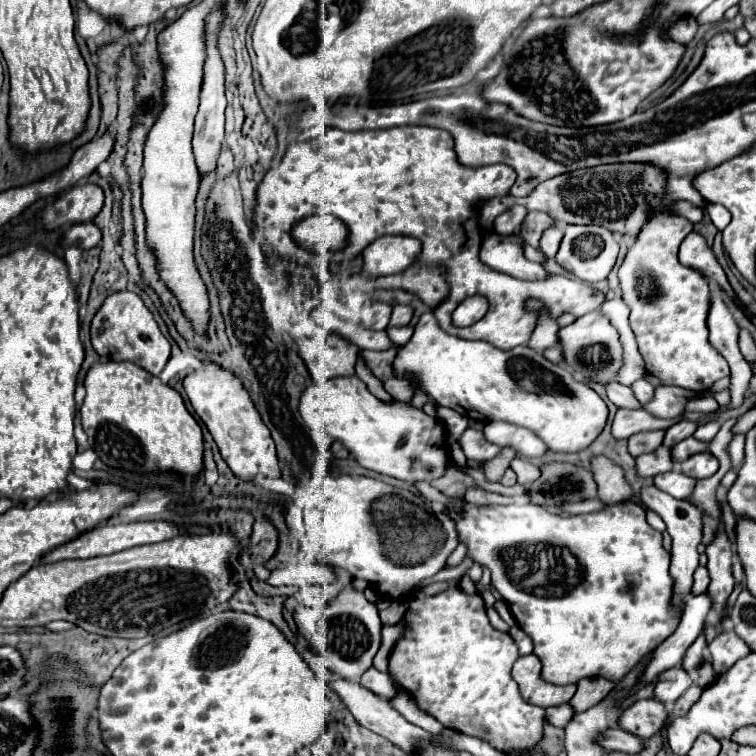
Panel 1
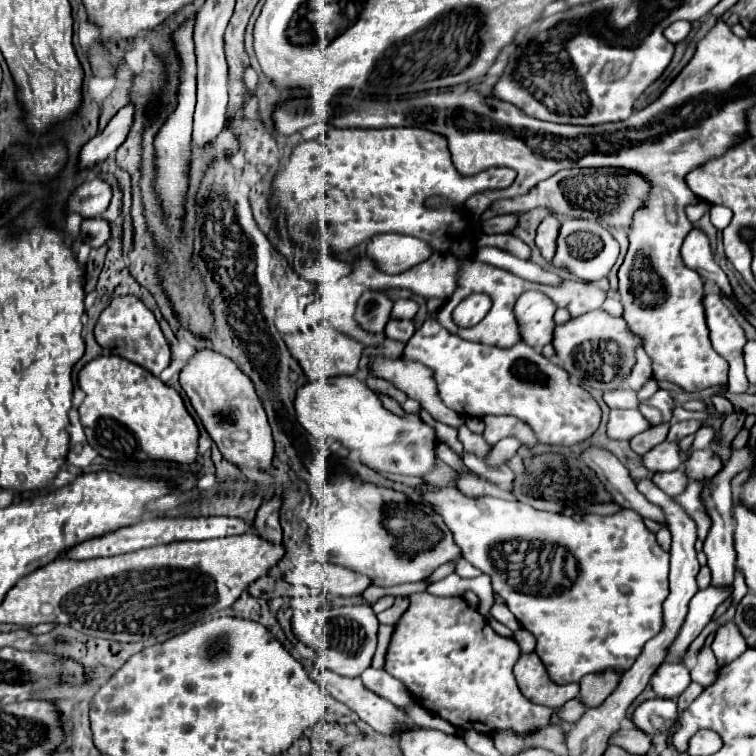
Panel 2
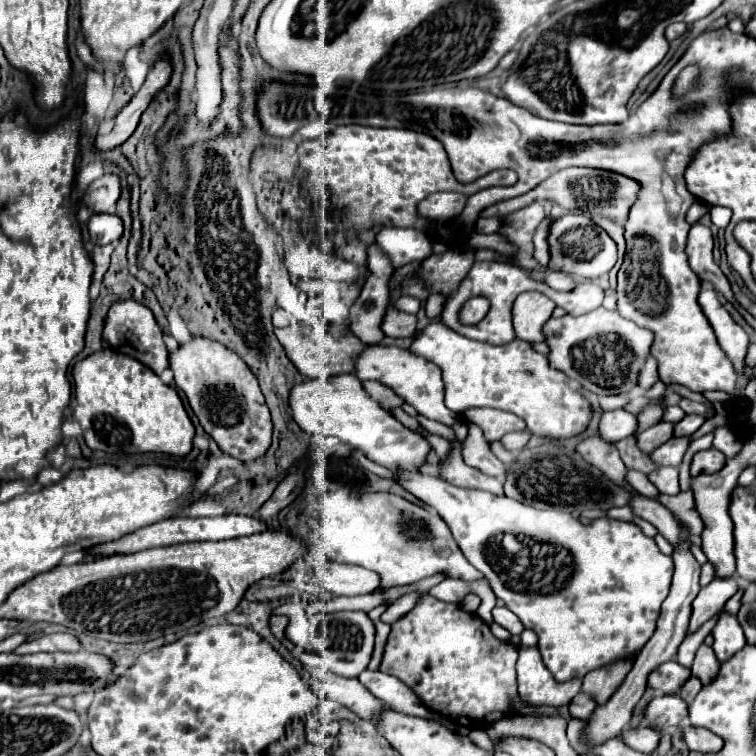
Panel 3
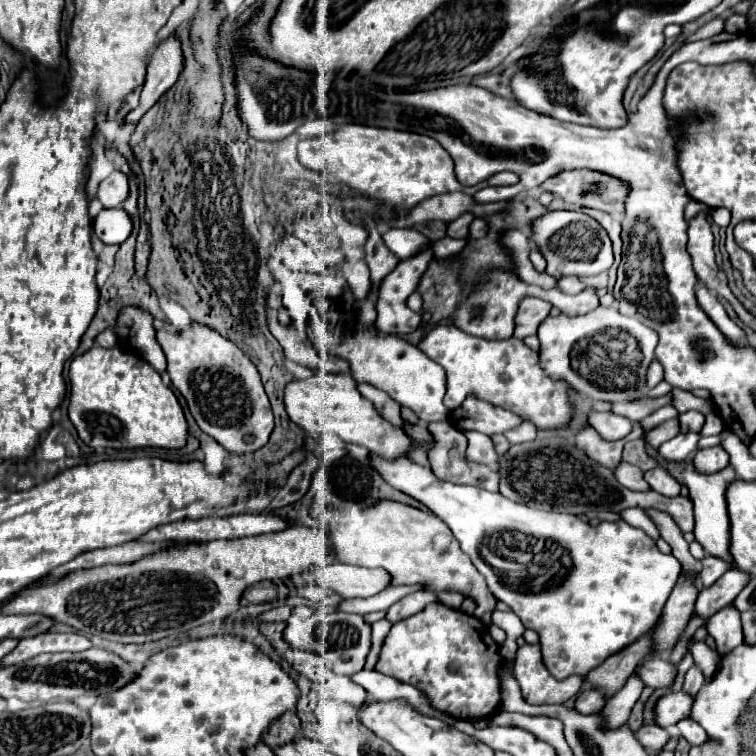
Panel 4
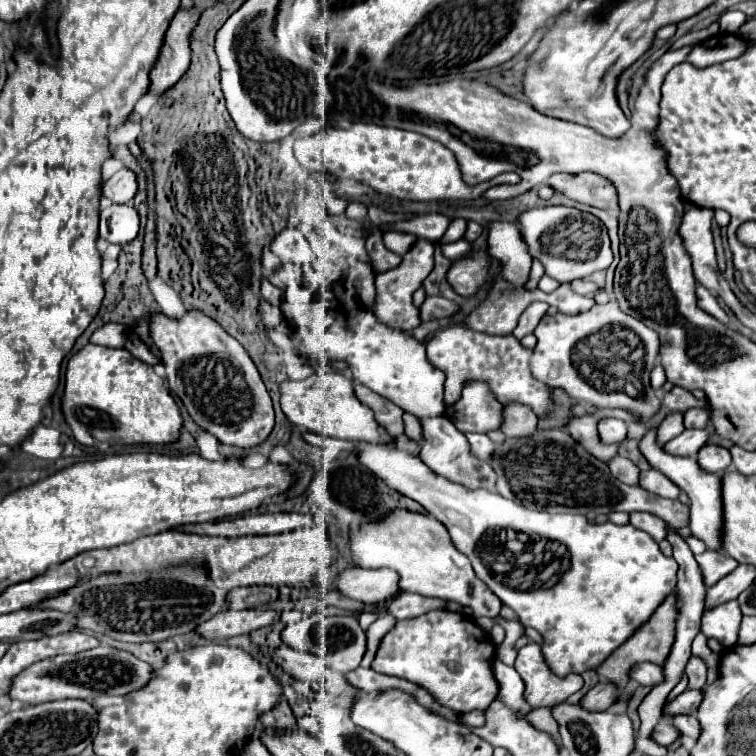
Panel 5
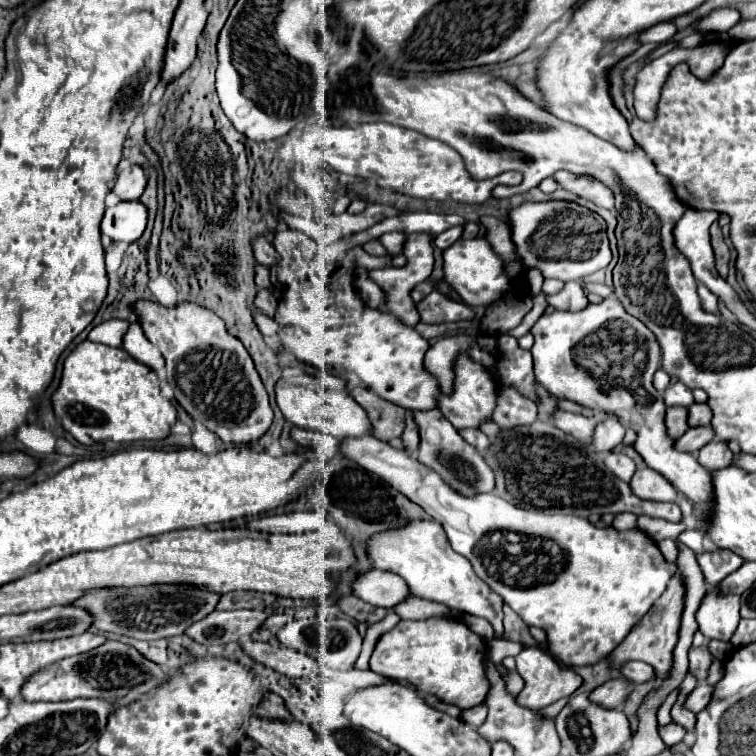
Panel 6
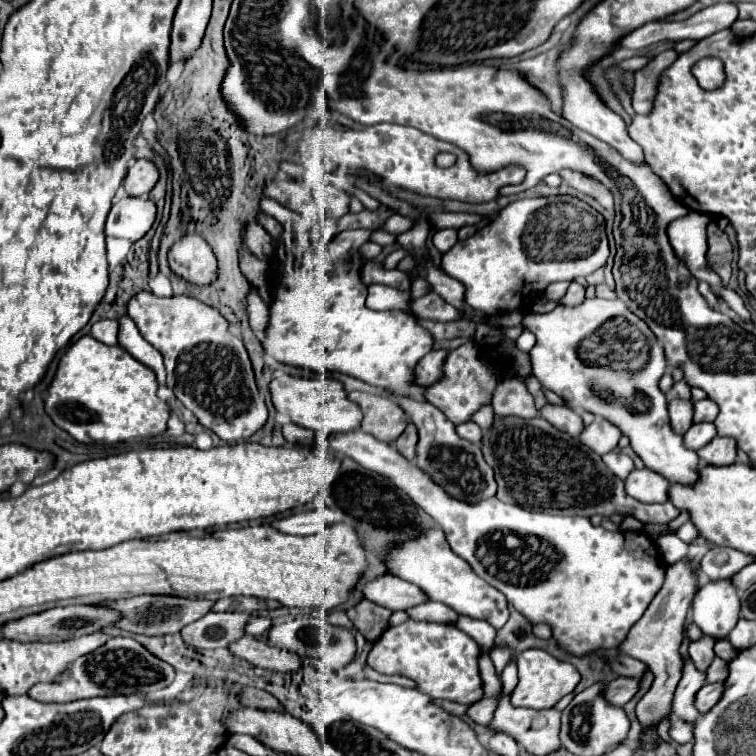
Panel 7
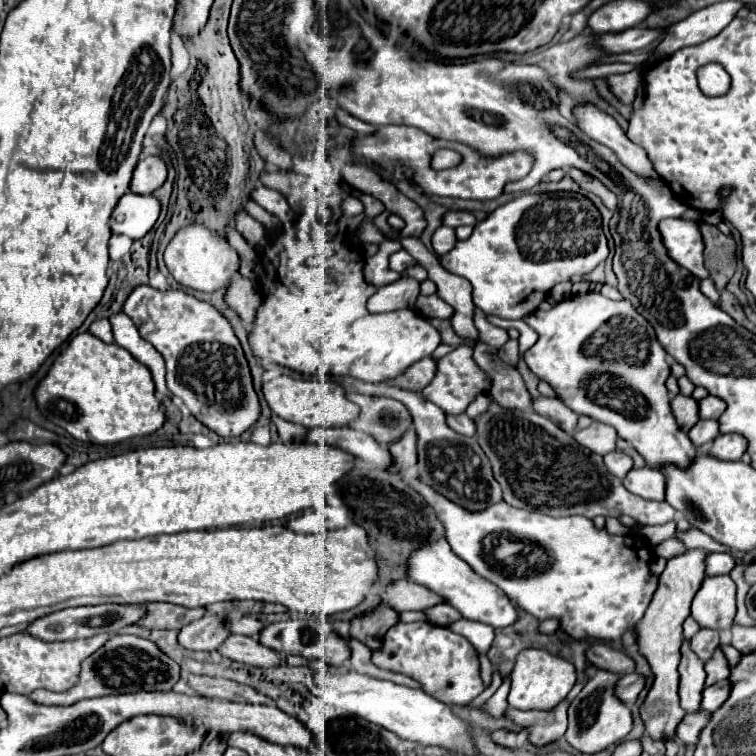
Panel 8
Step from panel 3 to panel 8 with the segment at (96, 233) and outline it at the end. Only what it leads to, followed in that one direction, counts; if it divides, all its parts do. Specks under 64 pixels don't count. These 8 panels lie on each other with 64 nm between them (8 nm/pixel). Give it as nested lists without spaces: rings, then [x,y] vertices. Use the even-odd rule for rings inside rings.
[[[126,192],[114,208],[110,228],[114,234],[126,234],[132,240],[142,238],[158,220],[160,202],[154,196]]]

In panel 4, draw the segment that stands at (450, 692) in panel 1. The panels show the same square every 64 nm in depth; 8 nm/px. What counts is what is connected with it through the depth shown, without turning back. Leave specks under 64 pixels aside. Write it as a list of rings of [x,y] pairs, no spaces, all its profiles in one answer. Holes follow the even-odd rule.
[[[432,604],[432,606],[424,608],[424,612],[418,612],[416,616],[400,620],[392,626],[392,630],[388,632],[388,636],[382,644],[374,670],[420,688],[422,692],[428,694],[434,708],[438,708],[458,720],[466,720],[470,716],[492,718],[498,712],[498,706],[500,706],[498,670],[502,666],[512,670],[512,664],[508,664],[498,654],[498,646],[492,642],[492,636],[488,634],[488,628],[482,620],[476,620],[474,616],[468,616],[460,610],[452,610],[444,604]]]

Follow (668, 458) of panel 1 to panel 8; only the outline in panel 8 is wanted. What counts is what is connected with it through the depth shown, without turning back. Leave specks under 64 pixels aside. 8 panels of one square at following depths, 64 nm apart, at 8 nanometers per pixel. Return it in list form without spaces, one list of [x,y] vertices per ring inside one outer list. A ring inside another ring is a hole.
[[[698,420],[698,424],[688,432],[688,436],[696,448],[702,448],[708,446],[708,442],[712,442],[720,434],[718,428],[718,420]]]

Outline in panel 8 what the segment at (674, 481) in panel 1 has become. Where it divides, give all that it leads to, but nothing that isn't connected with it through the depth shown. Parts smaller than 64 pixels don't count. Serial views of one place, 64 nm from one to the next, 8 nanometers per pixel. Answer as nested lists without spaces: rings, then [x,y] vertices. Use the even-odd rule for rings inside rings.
[[[644,466],[640,470],[632,468],[624,478],[624,486],[628,492],[644,496],[646,500],[664,500],[666,476],[650,466]]]

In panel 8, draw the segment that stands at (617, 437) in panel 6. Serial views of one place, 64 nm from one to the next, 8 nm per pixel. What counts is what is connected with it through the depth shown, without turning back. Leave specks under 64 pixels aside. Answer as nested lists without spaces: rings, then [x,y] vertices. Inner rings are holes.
[[[592,422],[588,428],[576,432],[574,438],[576,438],[576,442],[582,444],[584,448],[588,448],[588,450],[604,456],[604,454],[616,450],[616,438],[618,438],[618,434],[616,434],[616,430],[614,430],[612,426],[608,426],[608,424]]]

